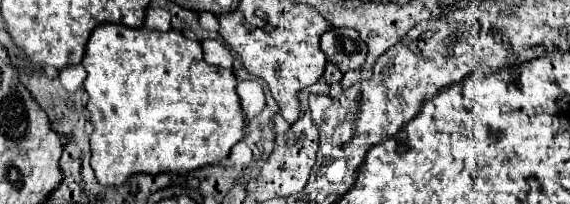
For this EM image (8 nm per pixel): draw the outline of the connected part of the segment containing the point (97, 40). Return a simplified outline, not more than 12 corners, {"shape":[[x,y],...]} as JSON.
{"shape":[[101,23],[85,47],[91,167],[215,165],[245,115],[179,31]]}

